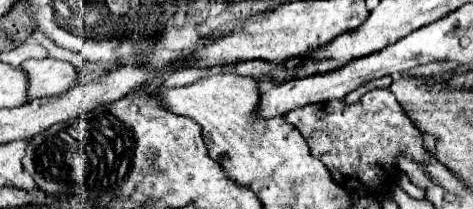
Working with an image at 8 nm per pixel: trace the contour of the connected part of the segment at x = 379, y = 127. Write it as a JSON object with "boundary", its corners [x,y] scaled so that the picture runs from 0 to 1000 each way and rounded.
{"boundary":[[[782,426],[744,502],[723,474],[651,502],[609,541],[605,569],[643,646],[660,742],[689,789],[706,876],[736,914],[753,914],[753,895],[778,923],[782,904],[786,923],[816,904],[846,828],[846,737],[879,780],[909,780],[909,742],[894,703],[888,632],[850,541],[846,498],[822,426]]]}

